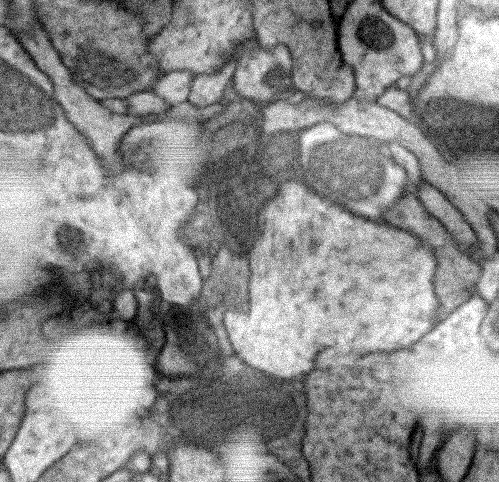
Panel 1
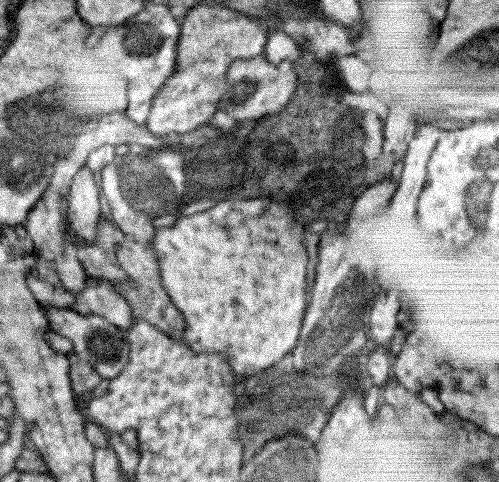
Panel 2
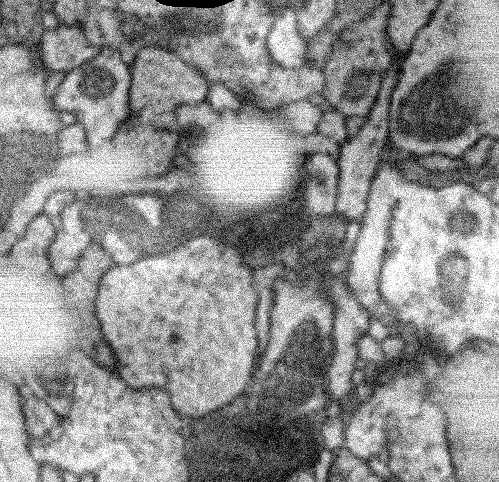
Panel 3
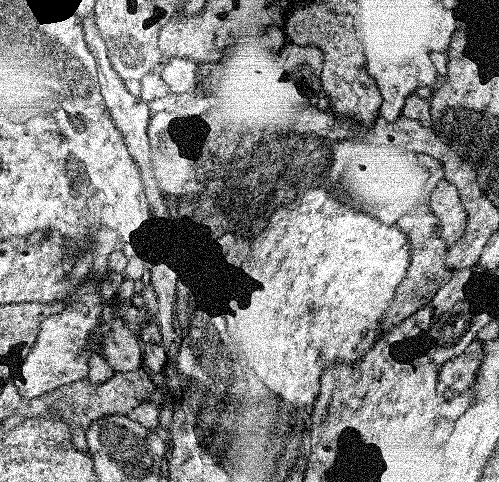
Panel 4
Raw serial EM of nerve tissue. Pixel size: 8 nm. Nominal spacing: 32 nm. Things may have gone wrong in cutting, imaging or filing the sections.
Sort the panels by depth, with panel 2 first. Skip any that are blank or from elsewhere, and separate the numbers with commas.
2, 3, 4, 1

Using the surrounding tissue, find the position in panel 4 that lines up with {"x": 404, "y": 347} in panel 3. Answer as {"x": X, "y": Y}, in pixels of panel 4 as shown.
{"x": 105, "y": 258}

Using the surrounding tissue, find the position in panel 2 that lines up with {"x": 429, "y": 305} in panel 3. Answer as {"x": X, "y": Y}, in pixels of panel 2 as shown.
{"x": 455, "y": 226}

